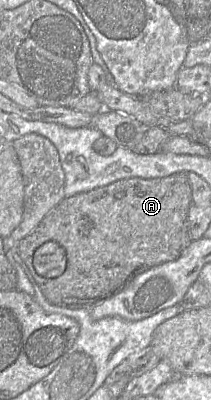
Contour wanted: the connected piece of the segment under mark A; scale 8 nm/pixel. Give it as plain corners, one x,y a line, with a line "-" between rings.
179,172
163,178
128,178
88,192
65,197
53,208
29,235
19,242
20,257
27,266
34,281
39,286
44,297
52,304
65,308
90,308
97,302
113,295
130,280
150,268
179,258
193,241
189,235
188,215
192,205
192,188
188,177
189,172

